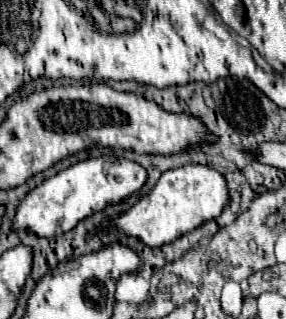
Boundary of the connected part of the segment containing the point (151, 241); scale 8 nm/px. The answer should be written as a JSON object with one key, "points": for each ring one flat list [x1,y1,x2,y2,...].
{"points":[[187,164,183,168,173,168,163,172,155,188,147,196,143,196,135,206,131,206,123,214,111,220,103,220,97,226,97,232,113,228,125,236,137,238,145,246,159,248,195,230,203,222,217,218,227,206,227,200,229,200,227,180,215,168,207,164]]}

